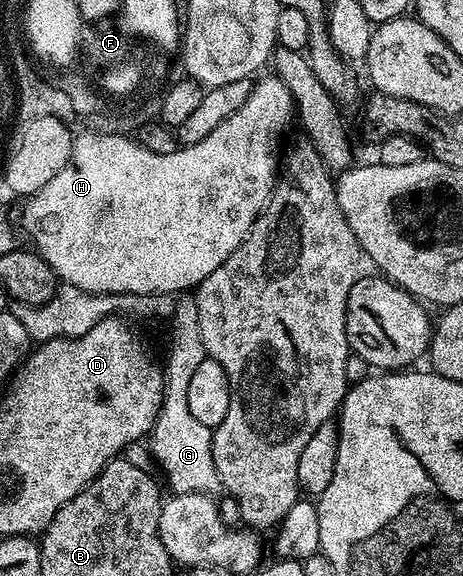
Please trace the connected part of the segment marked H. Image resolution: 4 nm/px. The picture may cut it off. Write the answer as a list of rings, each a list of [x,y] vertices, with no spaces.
[[[275,73],[268,74],[262,74],[256,80],[258,83],[254,82],[250,86],[247,101],[243,101],[243,105],[239,105],[239,109],[235,109],[235,113],[231,113],[231,117],[227,121],[223,121],[223,125],[219,125],[219,129],[211,129],[211,133],[207,133],[207,137],[203,137],[203,141],[178,146],[177,150],[171,153],[163,153],[162,155],[151,153],[151,149],[147,149],[135,141],[92,138],[88,133],[78,134],[73,140],[71,157],[67,161],[67,165],[63,165],[63,169],[59,169],[59,173],[55,173],[55,177],[51,181],[47,181],[47,185],[43,185],[43,189],[39,189],[22,202],[25,204],[21,207],[19,227],[20,230],[21,227],[25,230],[26,237],[33,242],[30,243],[32,250],[41,255],[43,261],[47,261],[47,265],[51,265],[51,269],[57,274],[57,278],[62,284],[90,291],[93,295],[156,295],[166,293],[165,291],[185,293],[190,289],[196,289],[207,276],[215,273],[215,269],[219,269],[219,265],[223,265],[223,261],[227,261],[227,257],[231,257],[231,253],[235,253],[235,249],[245,239],[251,225],[264,209],[269,195],[273,192],[273,185],[277,181],[279,174],[277,138],[284,133],[285,126],[292,119],[294,122],[295,104],[293,94],[289,92],[284,81]]]

